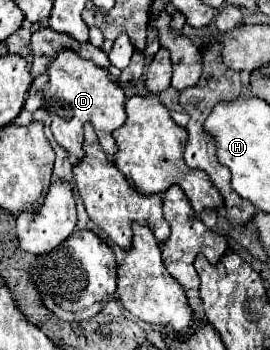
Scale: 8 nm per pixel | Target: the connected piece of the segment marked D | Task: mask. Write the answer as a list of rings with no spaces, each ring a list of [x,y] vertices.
[[[75,51],[59,53],[59,57],[55,57],[55,61],[49,65],[47,73],[49,83],[45,91],[45,109],[53,121],[51,133],[55,141],[73,157],[83,159],[83,125],[91,123],[99,137],[101,149],[107,157],[113,157],[117,153],[113,131],[119,129],[127,119],[123,89],[109,79],[105,69],[79,57]]]

